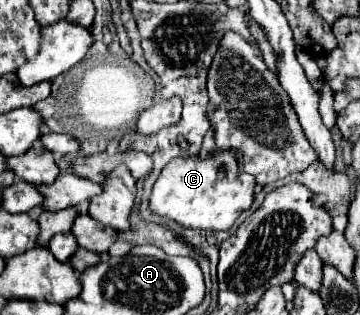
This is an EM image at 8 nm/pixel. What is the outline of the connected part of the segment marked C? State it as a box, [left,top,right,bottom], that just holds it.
[150,151,254,231]

